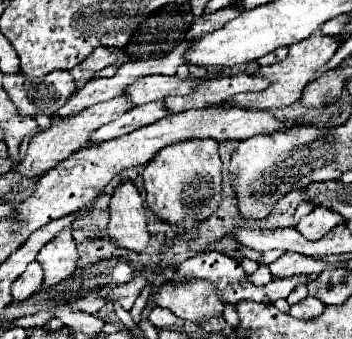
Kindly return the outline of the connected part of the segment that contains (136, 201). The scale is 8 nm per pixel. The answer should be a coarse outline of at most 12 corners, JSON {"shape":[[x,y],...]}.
{"shape":[[121,184],[109,204],[113,246],[143,252],[149,244],[143,198]]}

